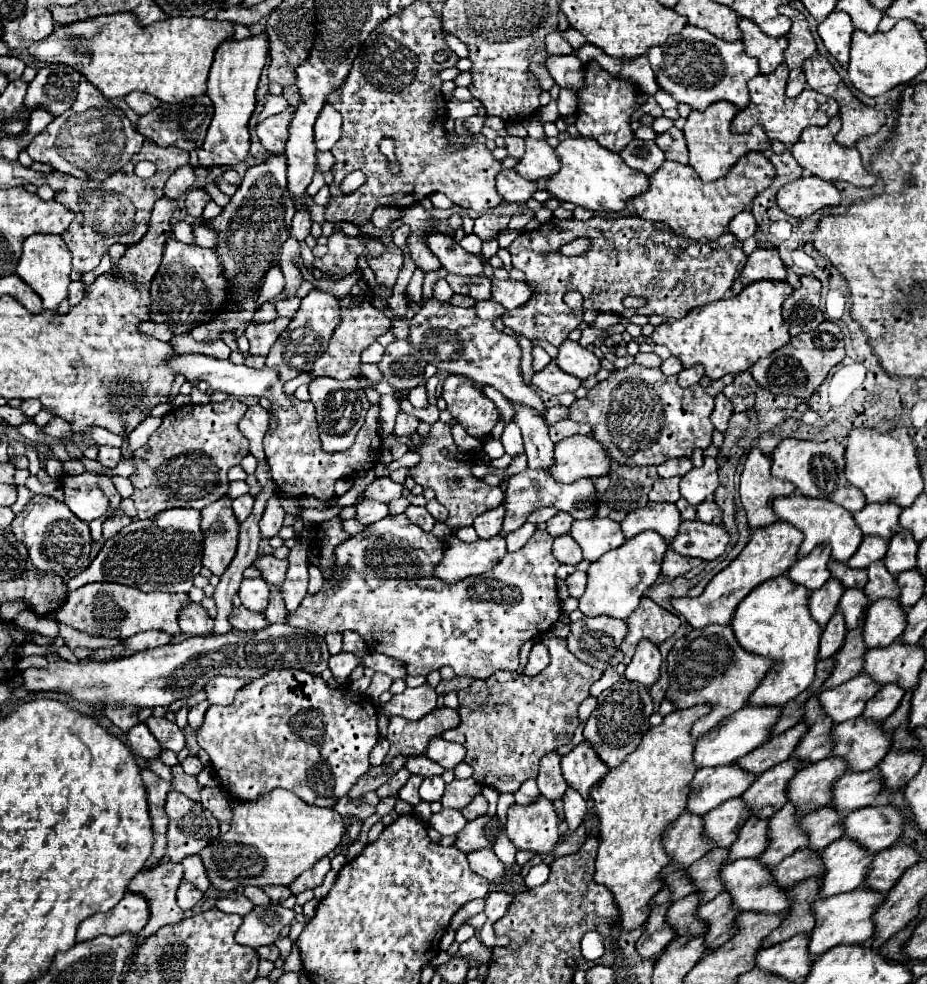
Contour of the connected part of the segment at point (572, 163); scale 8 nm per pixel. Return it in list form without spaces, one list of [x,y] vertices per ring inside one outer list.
[[[567,137],[565,141],[559,143],[555,149],[559,159],[561,159],[561,171],[555,173],[547,181],[547,191],[559,199],[559,201],[569,201],[579,207],[591,209],[591,211],[603,211],[603,213],[617,213],[623,211],[627,201],[645,193],[649,189],[649,177],[633,171],[631,167],[625,165],[625,161],[613,153],[597,147],[593,139],[585,137]]]

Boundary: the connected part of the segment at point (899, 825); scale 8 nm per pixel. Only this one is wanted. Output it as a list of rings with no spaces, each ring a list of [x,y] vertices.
[[[869,805],[845,817],[845,837],[863,843],[869,851],[883,851],[893,845],[905,825],[905,815],[895,805]]]

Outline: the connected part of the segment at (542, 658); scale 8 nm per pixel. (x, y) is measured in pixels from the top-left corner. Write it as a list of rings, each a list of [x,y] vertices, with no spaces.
[[[537,641],[533,645],[533,649],[531,649],[531,655],[529,655],[529,663],[525,667],[525,673],[527,675],[539,675],[549,663],[551,663],[551,657],[549,657],[547,647],[541,641]]]

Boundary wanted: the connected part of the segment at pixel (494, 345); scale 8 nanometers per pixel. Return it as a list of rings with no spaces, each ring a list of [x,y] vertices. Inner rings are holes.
[[[437,299],[425,301],[419,313],[411,319],[409,343],[423,347],[427,363],[433,363],[439,371],[463,375],[481,385],[491,385],[509,401],[531,407],[539,417],[545,415],[545,403],[541,395],[521,377],[521,347],[517,339],[503,331],[497,331],[491,321],[479,319],[475,309],[453,307],[451,303],[439,303]]]

